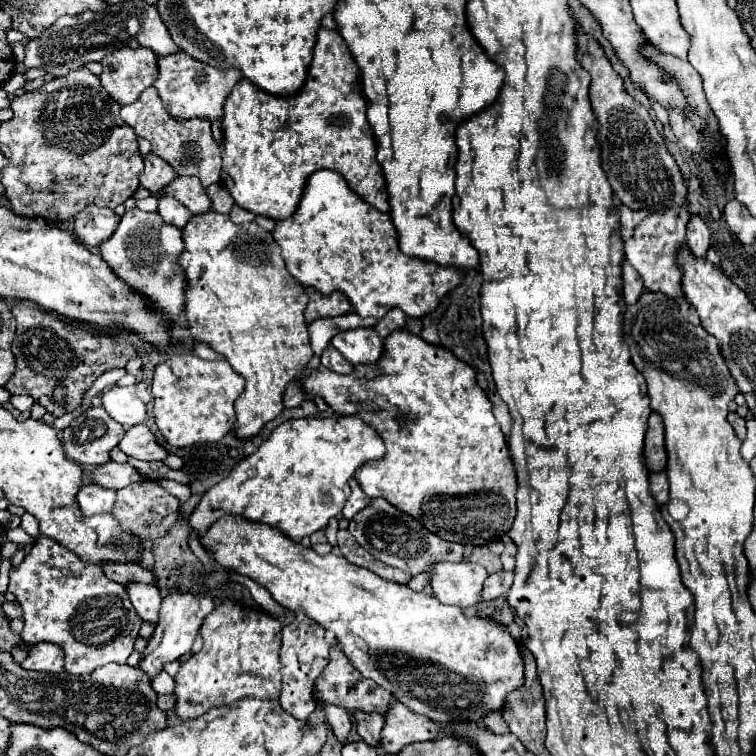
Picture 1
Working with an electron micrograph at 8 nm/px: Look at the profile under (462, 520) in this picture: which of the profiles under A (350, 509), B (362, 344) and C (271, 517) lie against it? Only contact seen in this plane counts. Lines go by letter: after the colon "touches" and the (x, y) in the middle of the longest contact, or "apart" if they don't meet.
A: touches (361, 488)
B: touches (378, 360)
C: touches (376, 433)

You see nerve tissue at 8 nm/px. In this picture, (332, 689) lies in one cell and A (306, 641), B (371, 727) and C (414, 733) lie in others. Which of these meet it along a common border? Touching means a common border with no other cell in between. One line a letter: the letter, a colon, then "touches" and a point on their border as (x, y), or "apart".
A: touches (325, 667)
B: touches (369, 712)
C: touches (389, 708)

